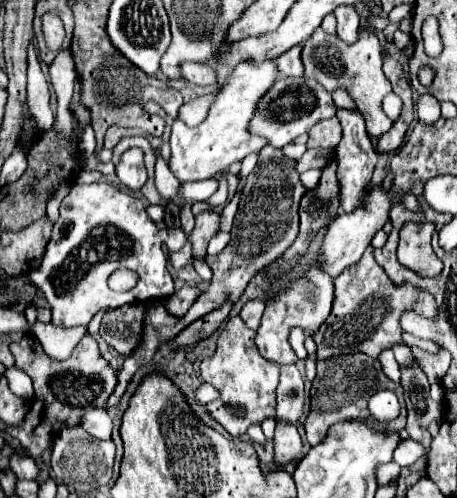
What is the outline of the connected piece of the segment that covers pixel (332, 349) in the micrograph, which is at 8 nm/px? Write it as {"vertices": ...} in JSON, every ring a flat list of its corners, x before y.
{"vertices":[[373,247,363,253,359,263,351,265,347,273,341,273,335,279,335,299,333,309,327,321,313,333,313,341,317,343,317,359,335,357,339,353,367,353,369,357,379,357,383,349,401,343,401,313,413,305,419,315,435,317,435,299,427,297,427,293,419,289,407,289,391,285,391,279,373,259]]}

